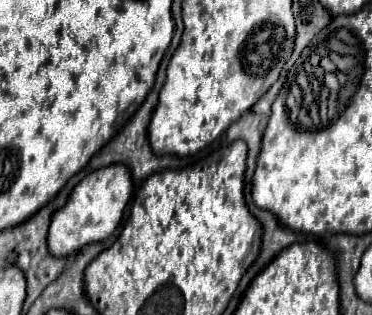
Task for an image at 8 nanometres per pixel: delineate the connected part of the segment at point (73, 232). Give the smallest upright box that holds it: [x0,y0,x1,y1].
[47,165,133,257]

